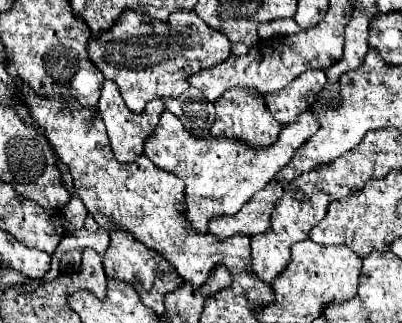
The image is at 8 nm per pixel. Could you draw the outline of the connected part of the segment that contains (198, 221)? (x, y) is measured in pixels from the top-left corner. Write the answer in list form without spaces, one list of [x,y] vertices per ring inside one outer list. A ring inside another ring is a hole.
[[[307,107],[293,123],[287,123],[279,133],[277,141],[269,147],[255,149],[243,139],[231,137],[209,137],[193,139],[183,127],[181,121],[165,111],[157,125],[157,131],[145,143],[145,155],[165,171],[181,177],[185,181],[185,203],[187,219],[199,233],[207,233],[211,217],[235,215],[259,189],[263,189],[277,171],[281,171],[295,151],[309,141],[319,129],[319,121],[311,107]]]

